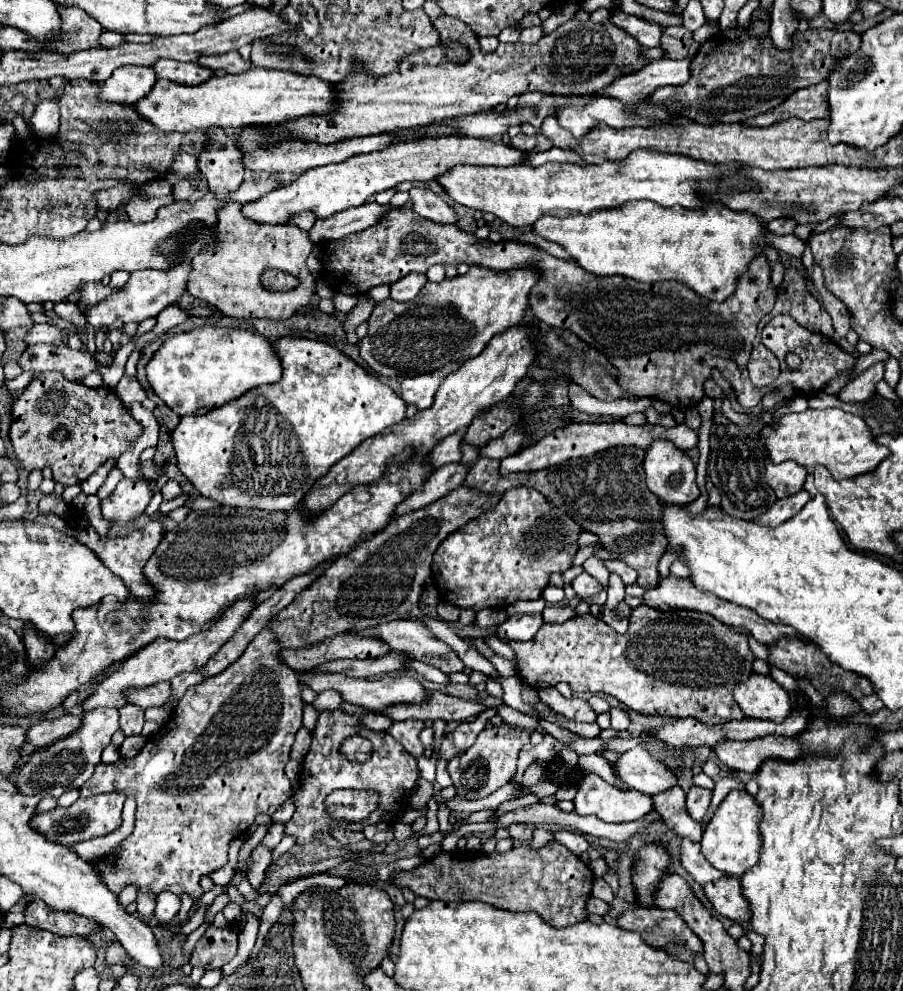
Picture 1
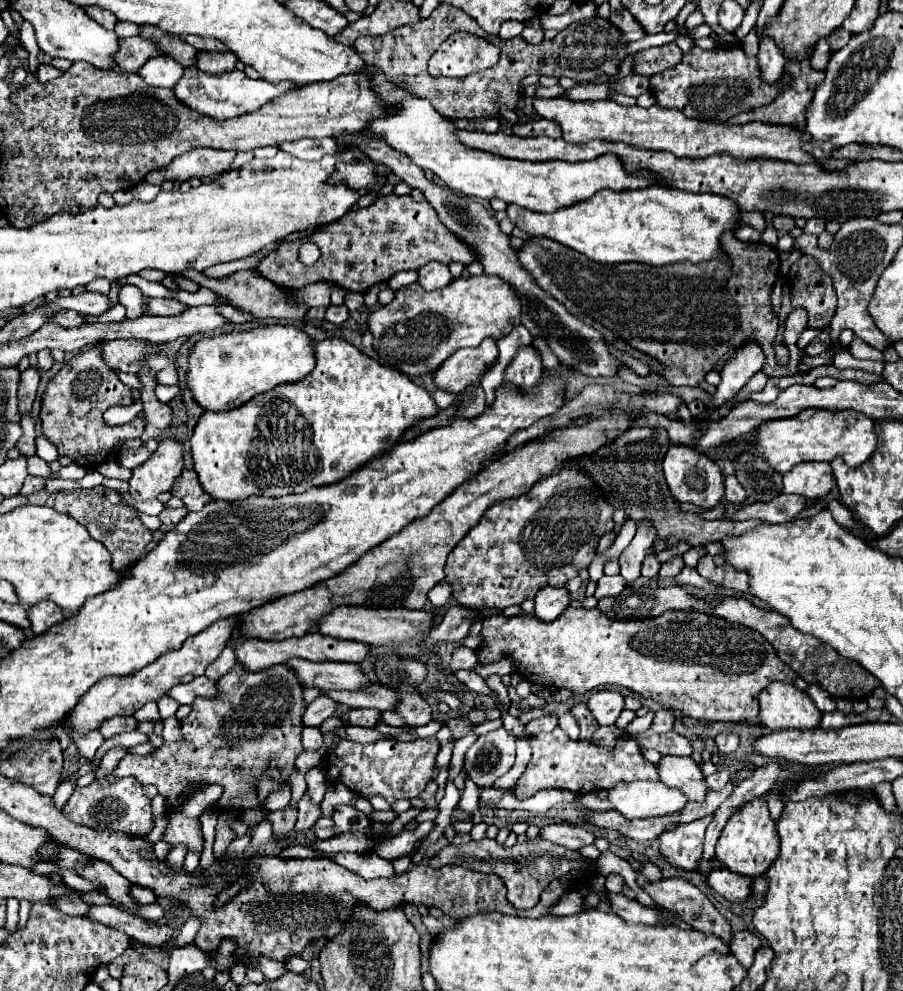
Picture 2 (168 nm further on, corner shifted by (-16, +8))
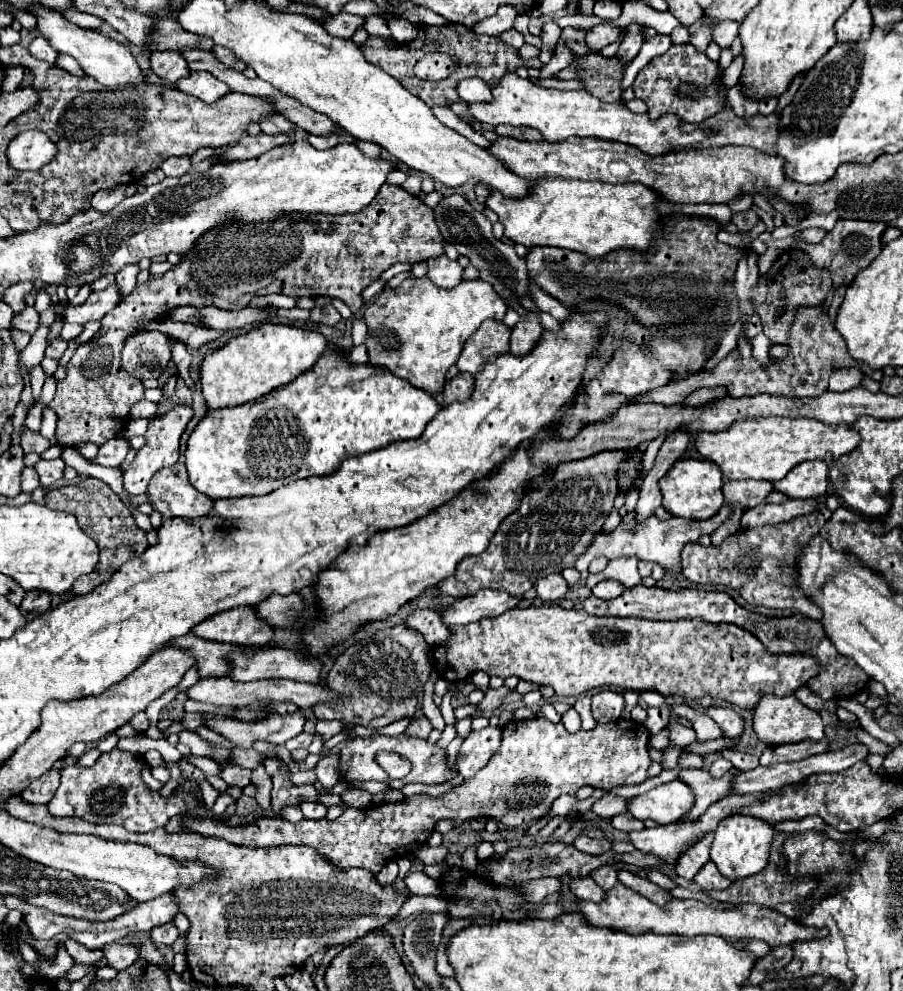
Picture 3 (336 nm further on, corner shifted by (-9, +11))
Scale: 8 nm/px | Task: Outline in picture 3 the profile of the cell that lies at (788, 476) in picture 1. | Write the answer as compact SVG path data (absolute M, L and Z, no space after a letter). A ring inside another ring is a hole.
M823 460L801 462L775 486L789 498L817 498L827 490L827 464Z

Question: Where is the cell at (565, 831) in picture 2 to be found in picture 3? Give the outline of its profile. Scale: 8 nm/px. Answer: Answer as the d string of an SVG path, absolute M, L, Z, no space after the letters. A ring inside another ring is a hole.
M579 836L577 840L575 840L575 848L577 850L581 850L581 852L585 852L585 854L603 854L603 852L607 852L607 850L611 850L611 842L609 840L595 840L595 838L589 838L589 836Z

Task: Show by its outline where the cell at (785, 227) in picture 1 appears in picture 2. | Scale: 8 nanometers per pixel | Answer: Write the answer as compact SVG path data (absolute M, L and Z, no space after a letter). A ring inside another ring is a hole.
M776 215L774 219L772 219L772 225L778 229L778 231L782 231L782 233L790 233L796 225L794 225L794 217L790 217L790 215Z

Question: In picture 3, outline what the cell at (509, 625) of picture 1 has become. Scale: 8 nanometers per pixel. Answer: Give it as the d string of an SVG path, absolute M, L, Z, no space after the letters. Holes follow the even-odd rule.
M551 574L549 578L539 578L537 582L535 582L535 590L537 590L537 594L539 594L539 598L541 600L561 600L563 596L565 596L565 592L567 592L567 582L565 582L565 578L561 576L561 574Z

